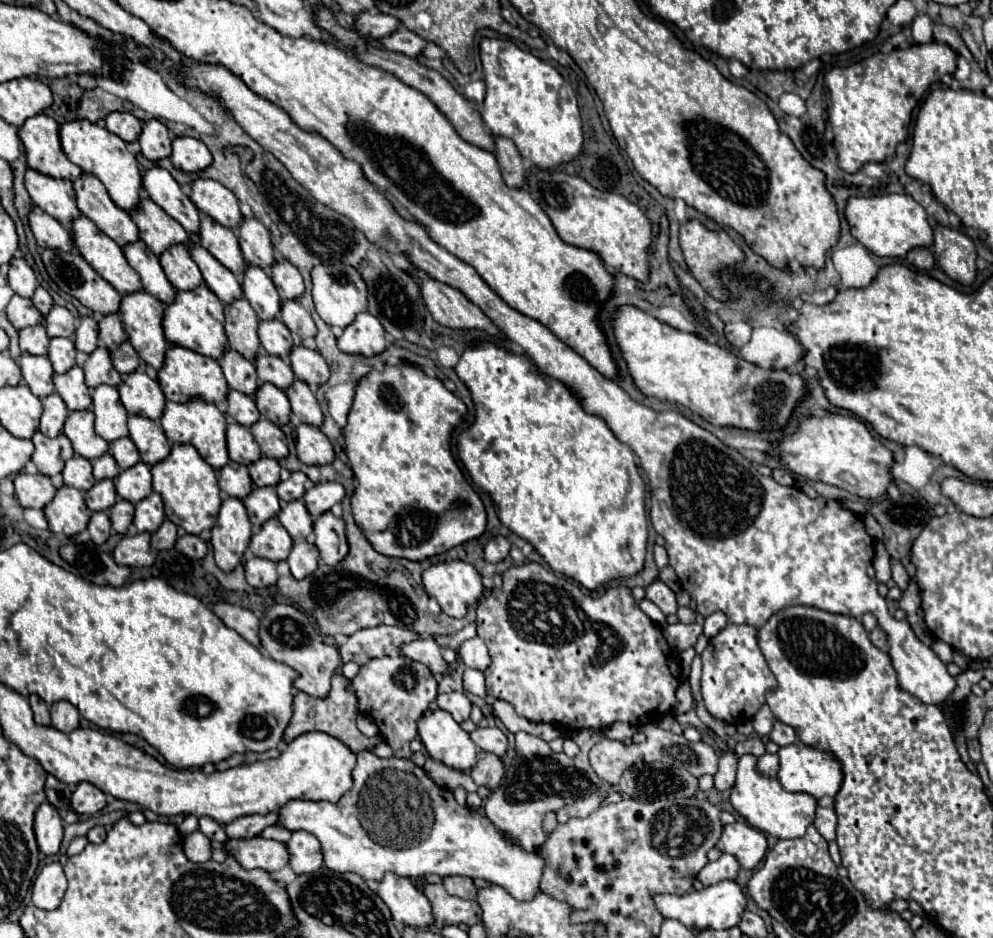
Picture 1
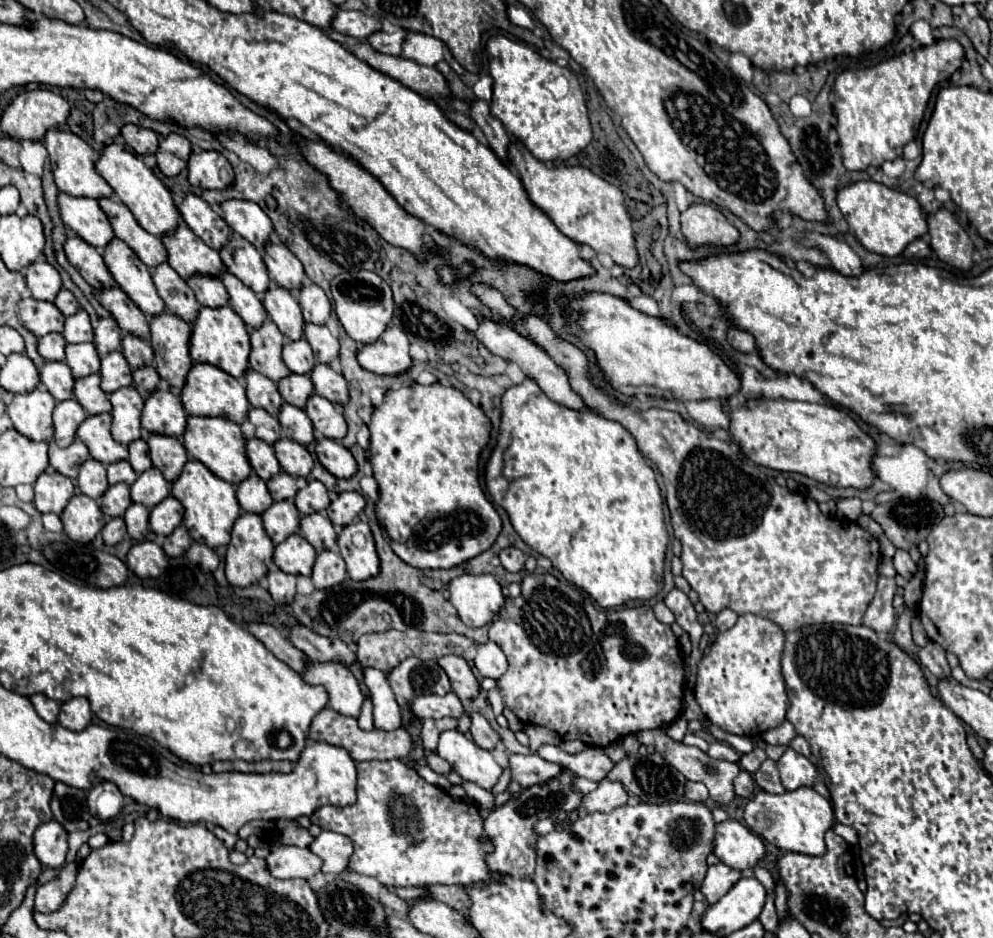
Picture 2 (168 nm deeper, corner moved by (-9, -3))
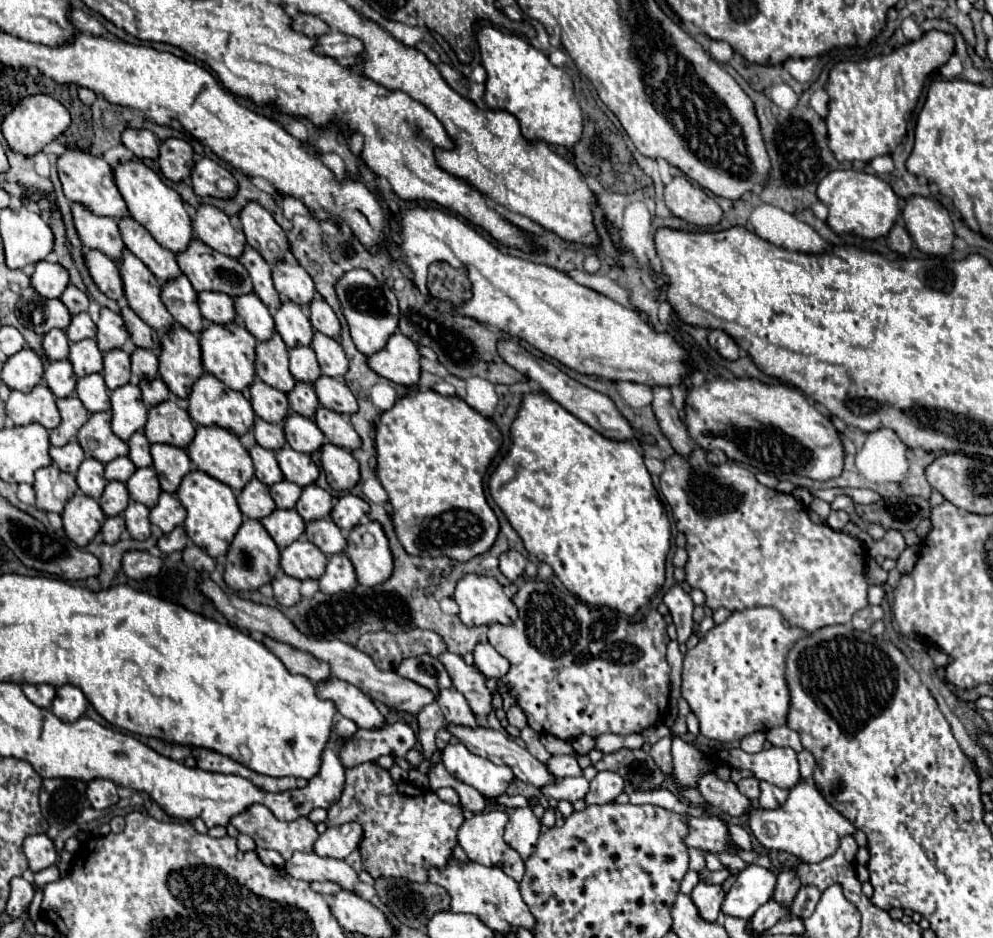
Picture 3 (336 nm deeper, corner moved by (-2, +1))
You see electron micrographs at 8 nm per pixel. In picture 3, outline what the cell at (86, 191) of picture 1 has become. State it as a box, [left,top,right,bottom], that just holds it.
[117,217,181,281]

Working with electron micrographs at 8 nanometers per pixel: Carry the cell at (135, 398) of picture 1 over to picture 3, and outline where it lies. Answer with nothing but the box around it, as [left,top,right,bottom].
[143,401,195,447]

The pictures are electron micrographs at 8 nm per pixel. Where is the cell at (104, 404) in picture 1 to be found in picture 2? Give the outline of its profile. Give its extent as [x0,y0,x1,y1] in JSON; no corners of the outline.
[110,387,144,445]

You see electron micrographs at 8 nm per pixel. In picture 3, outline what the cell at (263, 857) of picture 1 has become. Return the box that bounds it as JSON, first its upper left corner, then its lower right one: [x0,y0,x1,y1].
[287,851,357,891]

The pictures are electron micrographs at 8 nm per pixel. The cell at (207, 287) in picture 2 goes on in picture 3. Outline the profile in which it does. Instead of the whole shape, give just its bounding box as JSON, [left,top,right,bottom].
[197,291,235,325]

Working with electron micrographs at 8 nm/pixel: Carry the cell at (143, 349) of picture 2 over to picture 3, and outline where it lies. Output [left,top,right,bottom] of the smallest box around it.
[131,347,157,377]

